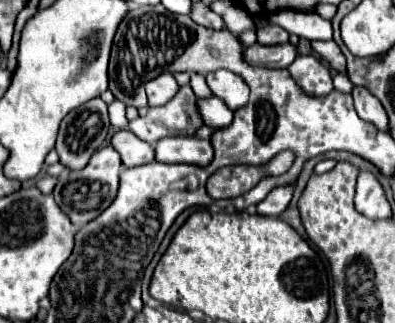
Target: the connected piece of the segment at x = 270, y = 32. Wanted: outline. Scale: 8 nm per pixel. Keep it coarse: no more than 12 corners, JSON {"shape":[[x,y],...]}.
{"shape":[[277,25],[257,31],[257,43],[281,45],[289,33]]}

